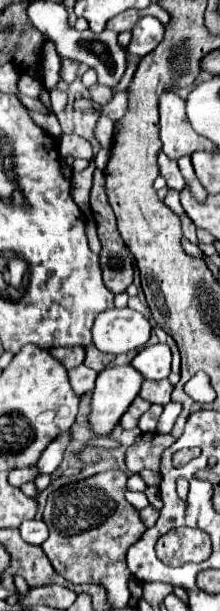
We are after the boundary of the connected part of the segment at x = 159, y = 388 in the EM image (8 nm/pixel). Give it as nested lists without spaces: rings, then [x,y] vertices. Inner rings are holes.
[[[168,378],[152,382],[152,380],[144,380],[142,382],[142,390],[140,390],[140,398],[144,398],[150,404],[168,404],[170,402],[170,394],[172,394],[172,384],[168,382]]]

